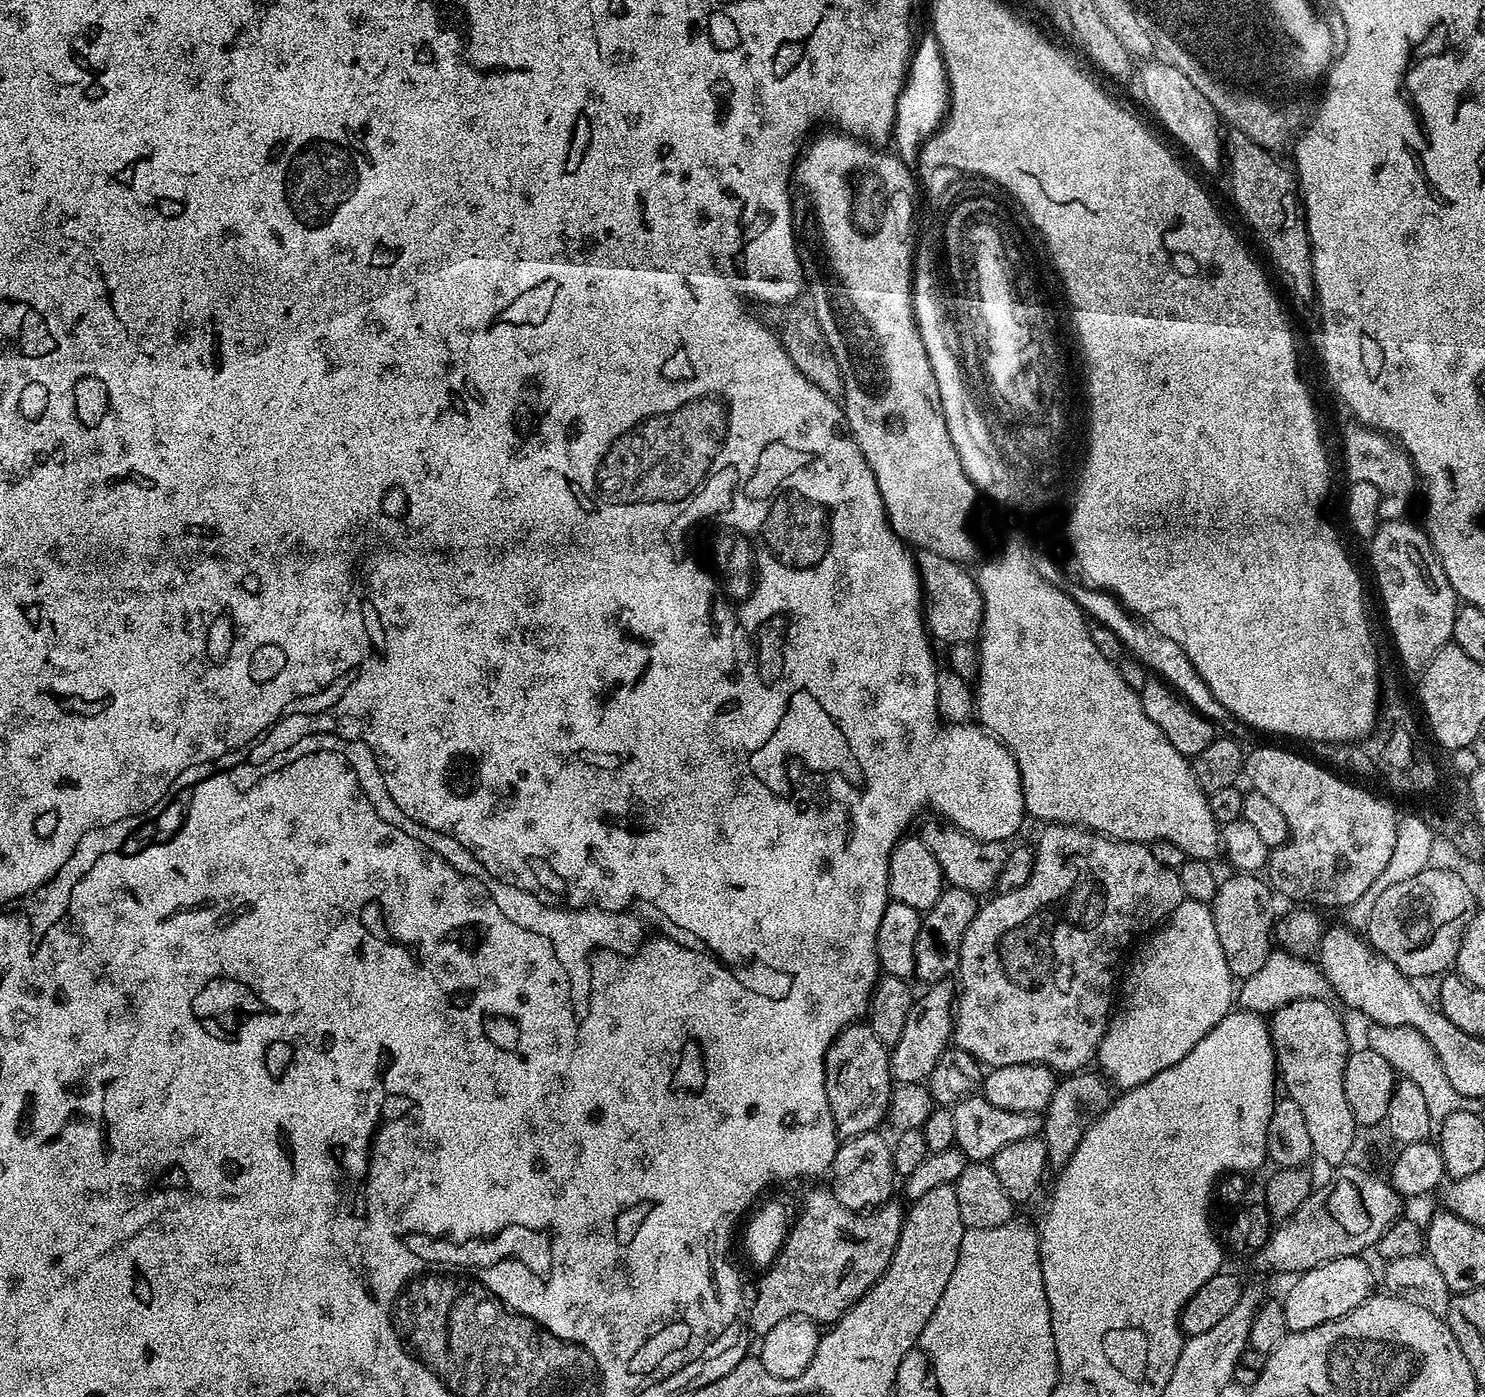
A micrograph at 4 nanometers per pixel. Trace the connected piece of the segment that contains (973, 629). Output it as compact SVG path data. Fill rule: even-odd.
M921 551L918 556L918 571L922 577L922 588L926 593L926 627L933 641L941 640L944 646L966 644L980 635L980 620L984 617L984 604L971 571L967 572L963 563L940 556L936 552Z

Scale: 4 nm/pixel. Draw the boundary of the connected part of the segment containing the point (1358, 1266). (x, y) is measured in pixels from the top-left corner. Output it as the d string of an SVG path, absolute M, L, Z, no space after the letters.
M1343 1256L1317 1268L1309 1268L1297 1275L1292 1289L1282 1296L1286 1326L1289 1332L1310 1330L1314 1326L1322 1326L1331 1320L1342 1318L1342 1314L1350 1314L1363 1300L1373 1295L1372 1268L1360 1256Z

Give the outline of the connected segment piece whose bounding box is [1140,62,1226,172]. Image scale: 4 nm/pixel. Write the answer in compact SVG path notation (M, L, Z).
M1155 62L1144 64L1140 72L1140 88L1144 91L1144 100L1152 107L1154 115L1160 119L1160 124L1196 159L1200 168L1208 172L1221 171L1225 163L1224 140L1220 126L1222 120L1212 108L1210 102L1202 96L1201 91L1186 78L1186 74L1172 65Z

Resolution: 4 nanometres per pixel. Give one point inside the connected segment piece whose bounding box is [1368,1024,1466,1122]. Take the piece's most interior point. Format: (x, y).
(1407, 1051)

